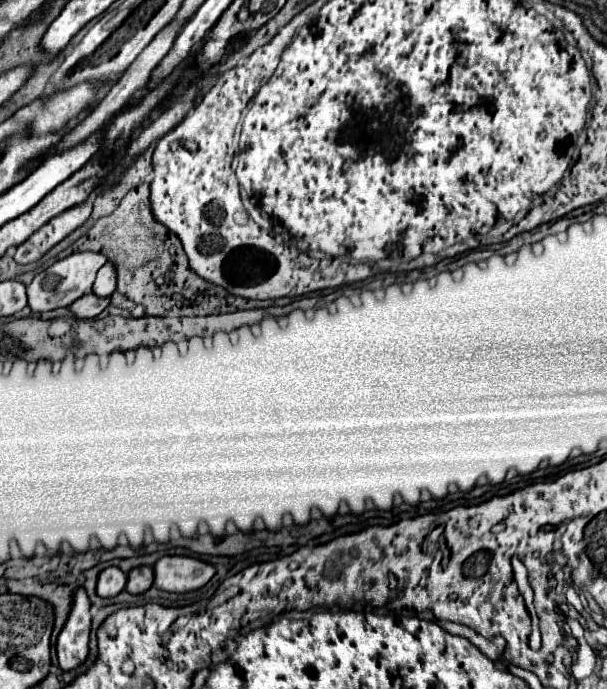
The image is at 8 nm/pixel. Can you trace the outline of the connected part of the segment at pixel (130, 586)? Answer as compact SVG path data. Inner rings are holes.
M135 567L127 577L127 591L133 595L145 593L153 585L153 569L151 567Z

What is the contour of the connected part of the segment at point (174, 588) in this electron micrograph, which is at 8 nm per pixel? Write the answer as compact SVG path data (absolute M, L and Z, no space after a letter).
M161 557L155 565L155 587L169 593L201 589L215 575L215 567L195 557Z

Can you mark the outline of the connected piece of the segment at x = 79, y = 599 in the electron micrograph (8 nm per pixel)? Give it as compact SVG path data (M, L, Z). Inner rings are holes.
M83 589L75 591L69 619L57 641L57 657L63 671L77 669L89 655L89 633L91 633L91 601Z

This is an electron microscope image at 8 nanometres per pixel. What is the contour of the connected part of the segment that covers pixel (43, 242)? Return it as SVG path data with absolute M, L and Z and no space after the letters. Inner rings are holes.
M85 201L81 205L75 205L67 211L63 211L61 215L53 217L51 221L47 221L37 233L33 233L27 241L23 241L23 245L17 247L15 261L33 263L37 259L41 259L53 245L57 245L77 227L81 227L87 221L87 217L91 215L91 209L93 209L93 203Z

